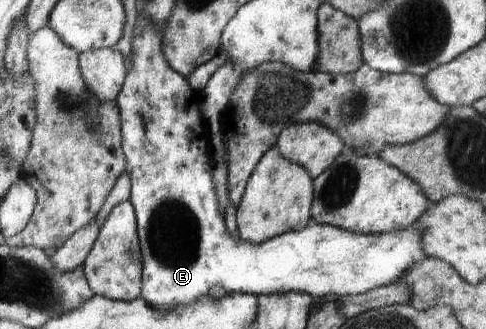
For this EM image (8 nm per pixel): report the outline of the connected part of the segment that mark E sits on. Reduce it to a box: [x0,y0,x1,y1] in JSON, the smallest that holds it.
[118,17,427,313]

